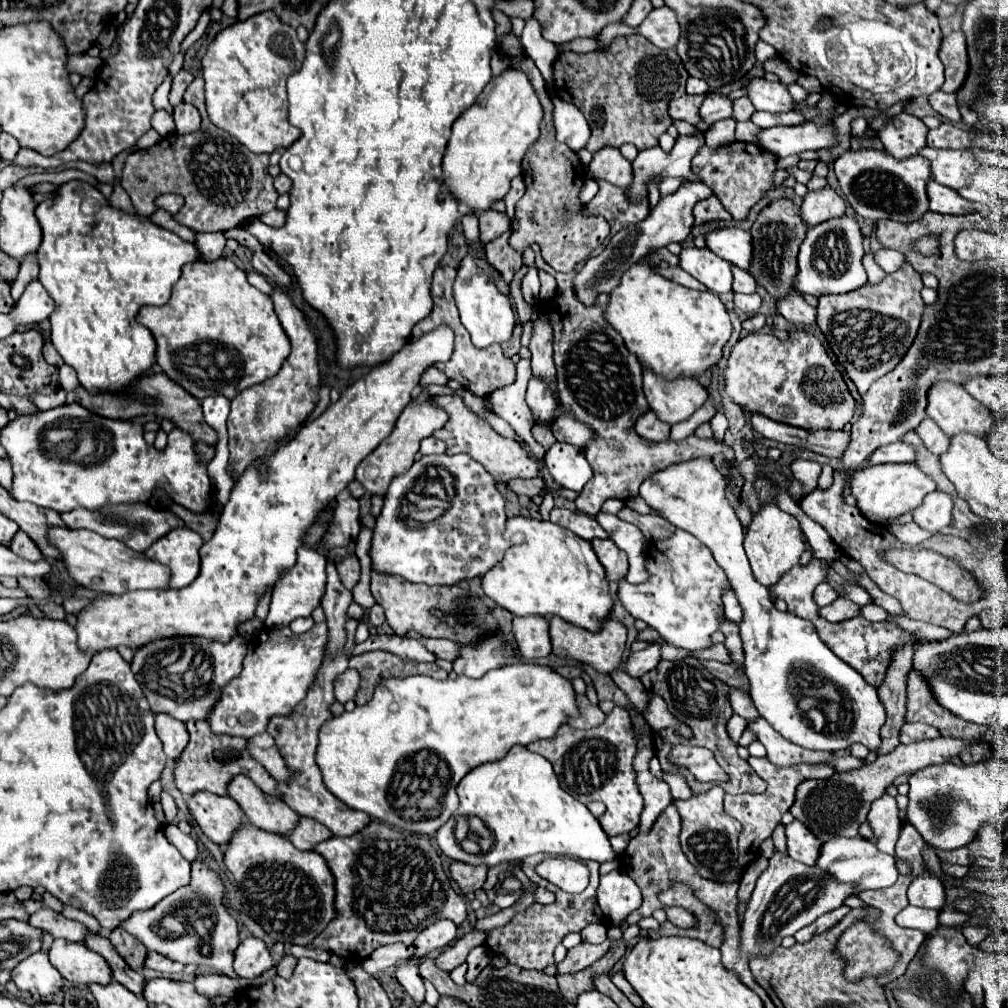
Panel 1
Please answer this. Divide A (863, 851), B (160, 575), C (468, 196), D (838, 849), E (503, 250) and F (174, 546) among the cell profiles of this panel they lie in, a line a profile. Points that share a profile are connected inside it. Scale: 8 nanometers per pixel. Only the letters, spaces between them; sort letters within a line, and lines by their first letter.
A D
B
C
E
F

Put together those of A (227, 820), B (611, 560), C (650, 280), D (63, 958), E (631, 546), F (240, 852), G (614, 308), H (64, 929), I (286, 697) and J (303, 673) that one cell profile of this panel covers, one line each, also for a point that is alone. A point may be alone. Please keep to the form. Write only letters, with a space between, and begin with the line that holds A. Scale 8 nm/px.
A
B
C G
D
E
F
H
I J

